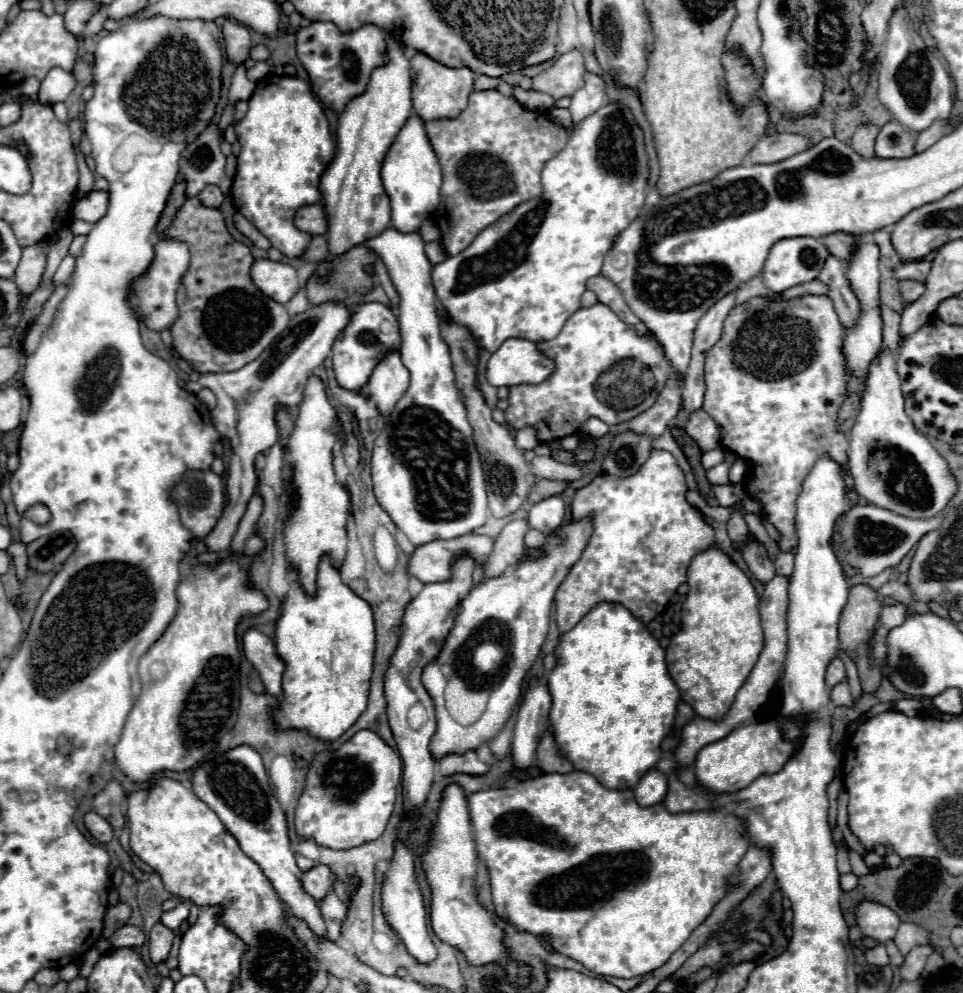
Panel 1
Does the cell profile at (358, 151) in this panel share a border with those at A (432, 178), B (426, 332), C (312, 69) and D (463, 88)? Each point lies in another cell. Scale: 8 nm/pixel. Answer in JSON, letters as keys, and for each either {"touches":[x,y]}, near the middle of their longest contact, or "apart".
{"A":{"touches":[380,172]},"B":{"touches":[376,236]},"C":{"touches":[368,82]},"D":{"touches":[411,84]}}

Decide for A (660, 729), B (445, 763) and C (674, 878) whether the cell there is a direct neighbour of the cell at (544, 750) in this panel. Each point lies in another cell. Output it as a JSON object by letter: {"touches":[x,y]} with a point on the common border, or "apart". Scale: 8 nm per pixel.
{"A":{"touches":[558,750]},"B":"apart","C":{"touches":[557,772]}}

